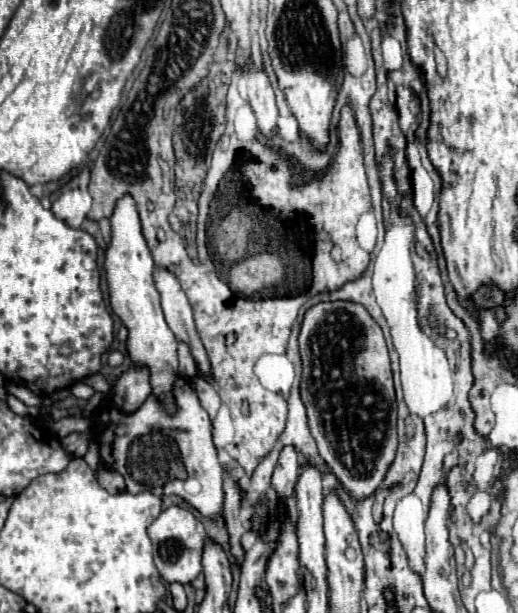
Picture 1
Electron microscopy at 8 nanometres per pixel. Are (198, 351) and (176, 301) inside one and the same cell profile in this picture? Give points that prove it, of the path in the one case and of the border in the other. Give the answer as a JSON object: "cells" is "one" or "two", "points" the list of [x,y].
{"cells":"one","points":[[189,322]]}

